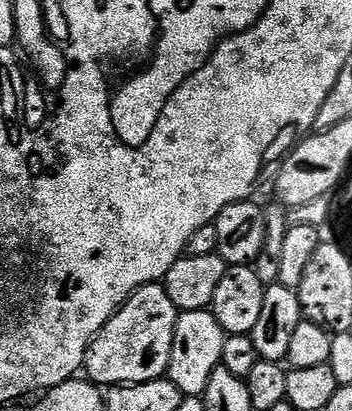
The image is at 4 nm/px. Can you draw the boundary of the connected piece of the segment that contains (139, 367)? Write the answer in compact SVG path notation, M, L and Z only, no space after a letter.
M161 283L145 284L132 293L118 313L100 329L98 337L90 342L90 349L86 351L85 375L99 386L163 379L170 367L179 315L178 307L172 298L168 298Z

